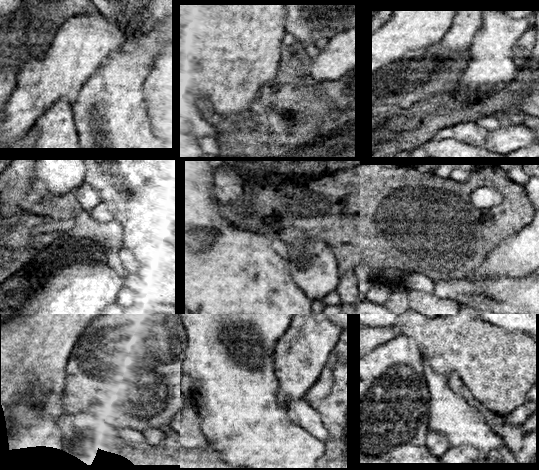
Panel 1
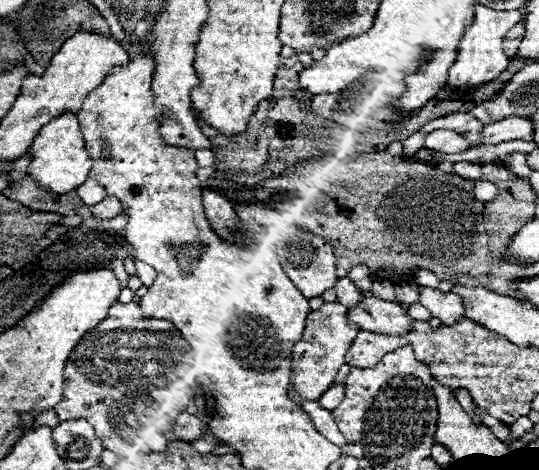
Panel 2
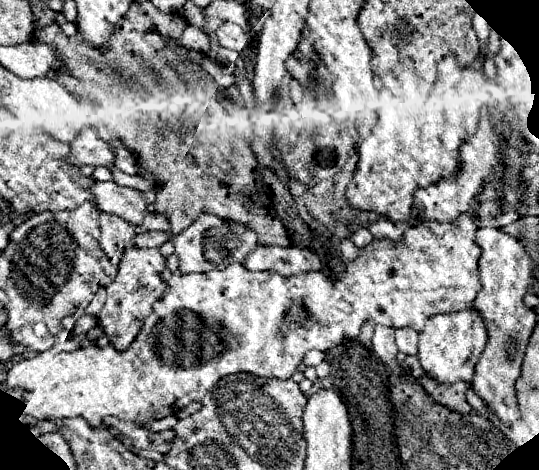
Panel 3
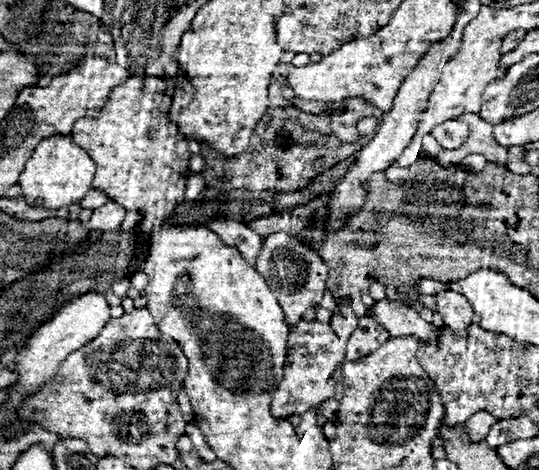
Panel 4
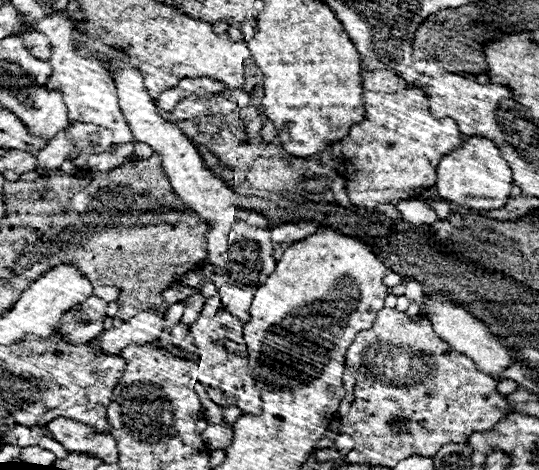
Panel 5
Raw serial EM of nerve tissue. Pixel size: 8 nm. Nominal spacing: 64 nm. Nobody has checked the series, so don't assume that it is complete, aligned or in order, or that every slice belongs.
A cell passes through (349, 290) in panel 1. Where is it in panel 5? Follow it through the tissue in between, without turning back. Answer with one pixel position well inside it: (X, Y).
(193, 304)

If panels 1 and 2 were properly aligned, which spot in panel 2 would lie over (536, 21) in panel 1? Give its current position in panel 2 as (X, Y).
(526, 11)

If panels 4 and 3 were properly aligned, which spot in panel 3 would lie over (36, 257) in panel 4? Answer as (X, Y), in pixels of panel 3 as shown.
(400, 421)

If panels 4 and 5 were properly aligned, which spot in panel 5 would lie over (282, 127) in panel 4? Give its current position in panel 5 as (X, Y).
(247, 124)

